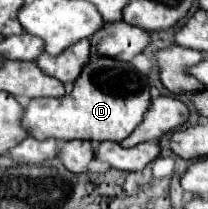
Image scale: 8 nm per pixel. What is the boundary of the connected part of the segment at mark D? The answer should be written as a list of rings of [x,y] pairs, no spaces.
[[[108,56],[92,58],[74,82],[74,96],[66,94],[62,98],[34,98],[24,108],[22,126],[34,138],[58,138],[58,140],[88,140],[120,142],[140,124],[146,108],[150,104],[148,84],[144,76],[134,70],[128,62],[120,62]]]

